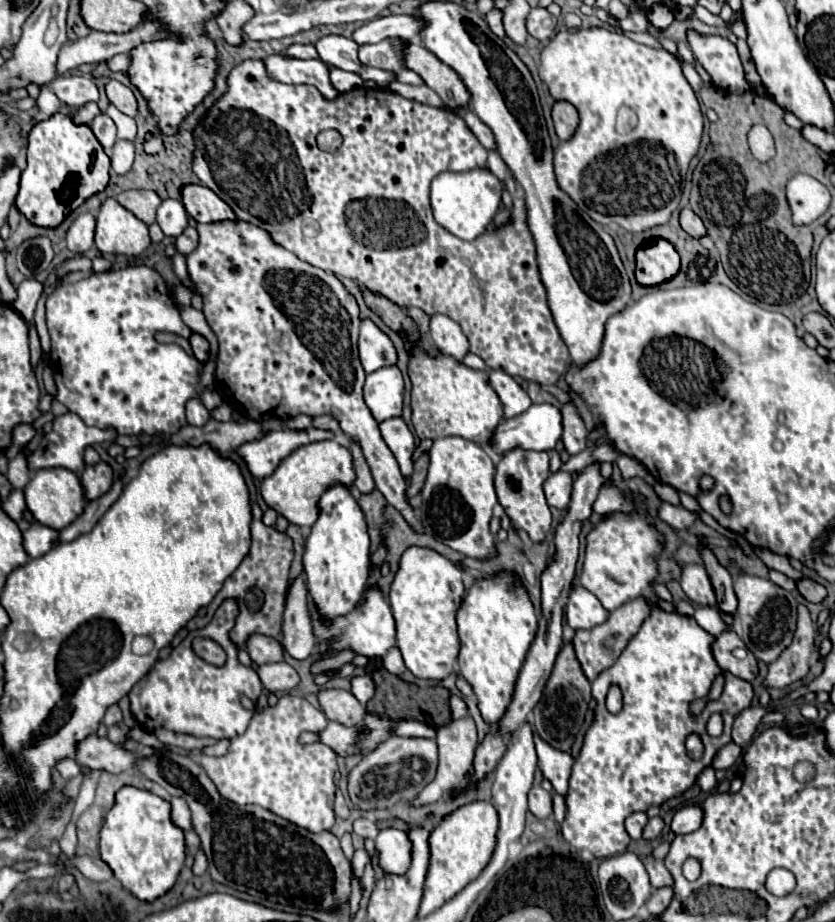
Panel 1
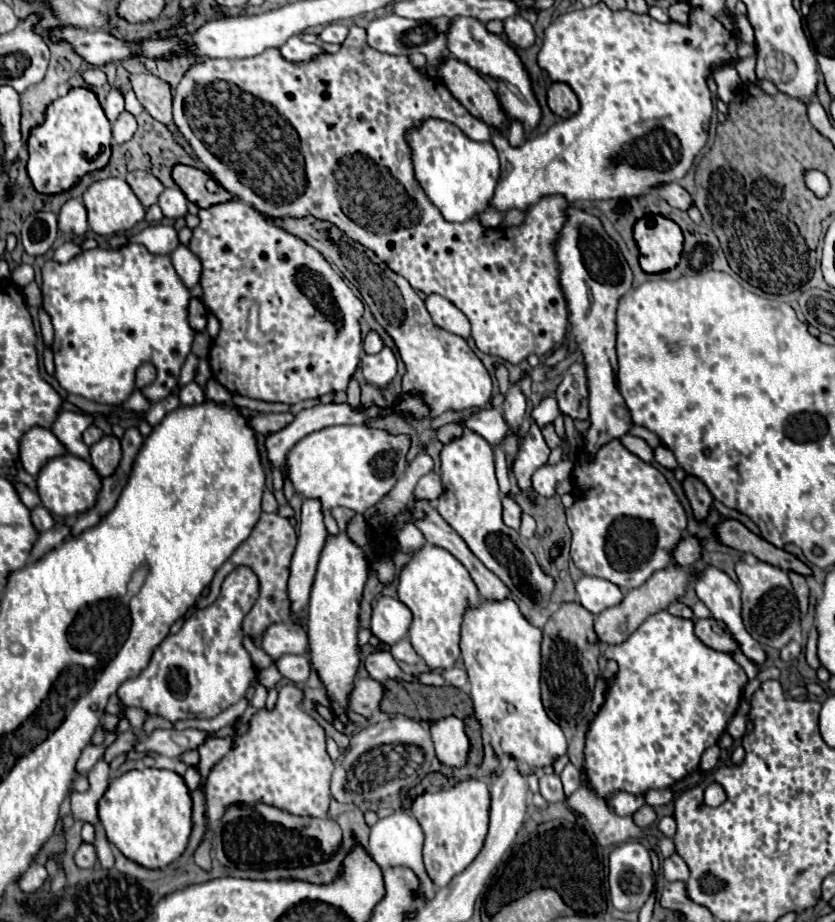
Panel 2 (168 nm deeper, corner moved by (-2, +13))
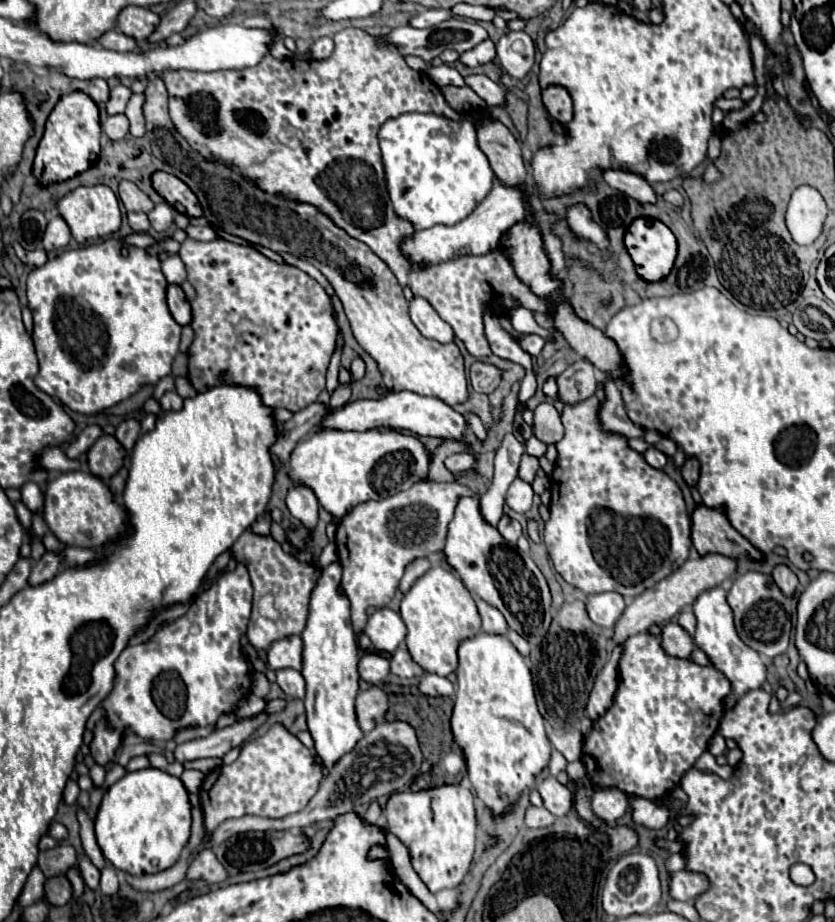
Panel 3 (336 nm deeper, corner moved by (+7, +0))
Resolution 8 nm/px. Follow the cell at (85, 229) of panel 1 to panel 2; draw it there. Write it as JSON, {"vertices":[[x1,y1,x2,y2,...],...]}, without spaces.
{"vertices":[[68,199,62,205,62,225,60,225,60,213,58,213,58,229,64,235,84,235,88,229,86,221,86,209,80,199]]}

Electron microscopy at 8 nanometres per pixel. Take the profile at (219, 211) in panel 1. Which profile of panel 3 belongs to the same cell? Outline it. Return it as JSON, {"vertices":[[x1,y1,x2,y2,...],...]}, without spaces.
{"vertices":[[155,172,153,174,153,186,171,206,181,204,185,208,187,216,195,216,195,218,203,216,203,208,199,206,197,196,191,192,191,188,185,182,181,182,173,174]]}

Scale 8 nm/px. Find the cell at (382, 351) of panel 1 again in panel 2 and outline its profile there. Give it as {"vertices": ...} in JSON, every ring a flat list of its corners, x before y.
{"vertices":[[372,331,372,333,366,335,366,339,364,339,364,351,366,351,366,353,370,353,370,355,372,355,372,353,378,353,382,347,384,347,384,345,382,345,382,339,378,337,378,333]]}

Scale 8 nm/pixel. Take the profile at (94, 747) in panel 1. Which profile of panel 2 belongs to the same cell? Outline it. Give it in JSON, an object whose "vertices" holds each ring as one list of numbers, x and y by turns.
{"vertices":[[156,729,150,735,140,735,140,743,136,745,138,751,152,751,166,757,180,757,180,753,186,753,190,749,198,749,210,733,200,729]]}

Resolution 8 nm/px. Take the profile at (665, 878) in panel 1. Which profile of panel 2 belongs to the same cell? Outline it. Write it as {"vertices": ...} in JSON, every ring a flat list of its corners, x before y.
{"vertices":[[680,855,666,857,664,863,662,863,662,869,664,869,664,879,666,881,688,881,688,877,690,877,690,869,682,861]]}

